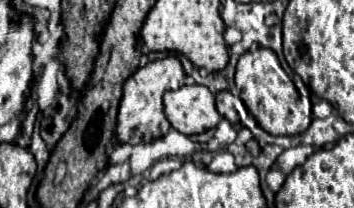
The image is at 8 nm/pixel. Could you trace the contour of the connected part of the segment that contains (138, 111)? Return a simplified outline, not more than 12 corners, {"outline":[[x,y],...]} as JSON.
{"outline":[[179,58],[139,68],[123,86],[117,140],[155,140],[171,126],[161,96],[185,84]]}

